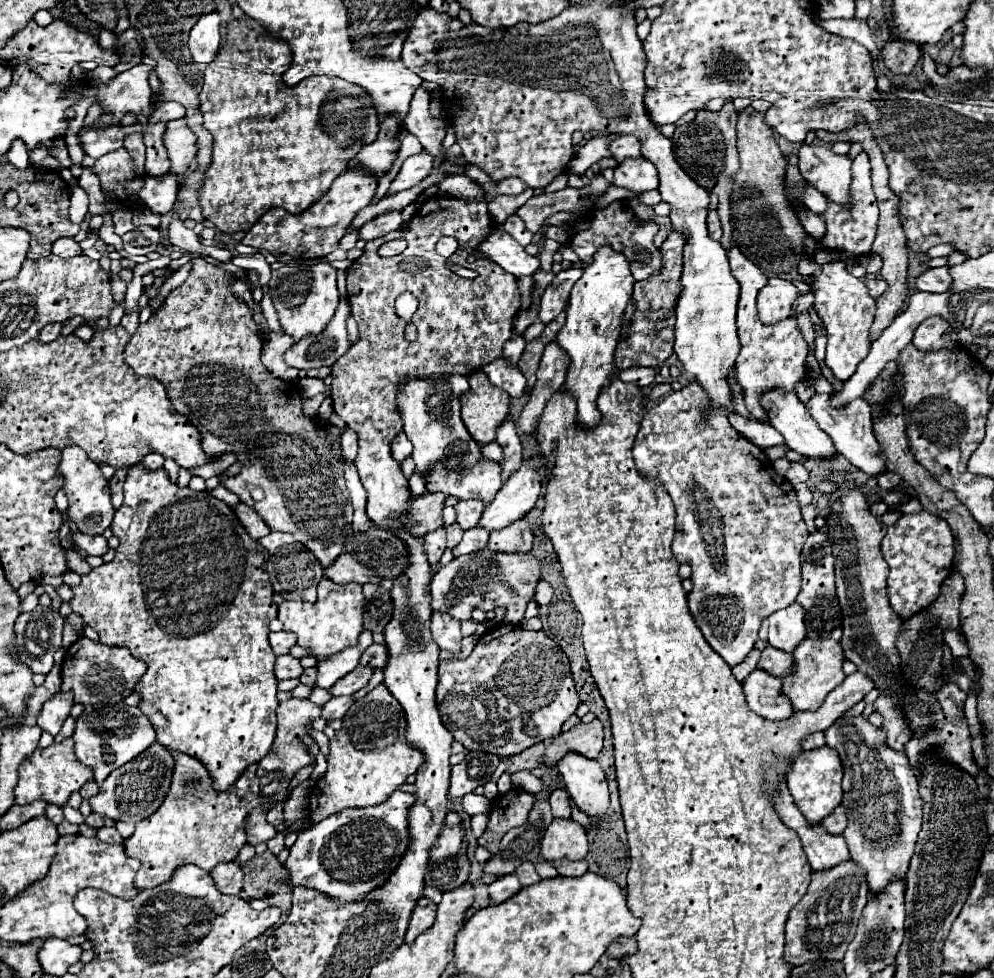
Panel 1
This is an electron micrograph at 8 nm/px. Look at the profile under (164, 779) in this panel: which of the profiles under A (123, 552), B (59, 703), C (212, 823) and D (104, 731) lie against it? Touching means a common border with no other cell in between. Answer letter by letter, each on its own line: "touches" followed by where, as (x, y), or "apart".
A: touches (163, 746)
B: apart
C: touches (167, 792)
D: touches (126, 763)

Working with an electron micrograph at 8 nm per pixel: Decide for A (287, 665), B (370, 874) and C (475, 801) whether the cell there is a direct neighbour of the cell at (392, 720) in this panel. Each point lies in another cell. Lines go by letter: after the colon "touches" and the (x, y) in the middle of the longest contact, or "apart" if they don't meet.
A: apart
B: touches (354, 807)
C: apart

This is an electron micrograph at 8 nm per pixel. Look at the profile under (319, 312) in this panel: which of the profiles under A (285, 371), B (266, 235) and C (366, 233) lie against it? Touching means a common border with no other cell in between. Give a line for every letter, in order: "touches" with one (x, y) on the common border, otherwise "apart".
A: touches (289, 335)
B: touches (315, 259)
C: apart

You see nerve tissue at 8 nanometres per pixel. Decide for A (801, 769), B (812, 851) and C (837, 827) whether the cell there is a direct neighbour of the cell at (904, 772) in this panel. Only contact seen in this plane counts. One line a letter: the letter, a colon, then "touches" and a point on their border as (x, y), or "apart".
A: touches (842, 769)
B: touches (847, 845)
C: touches (846, 818)

